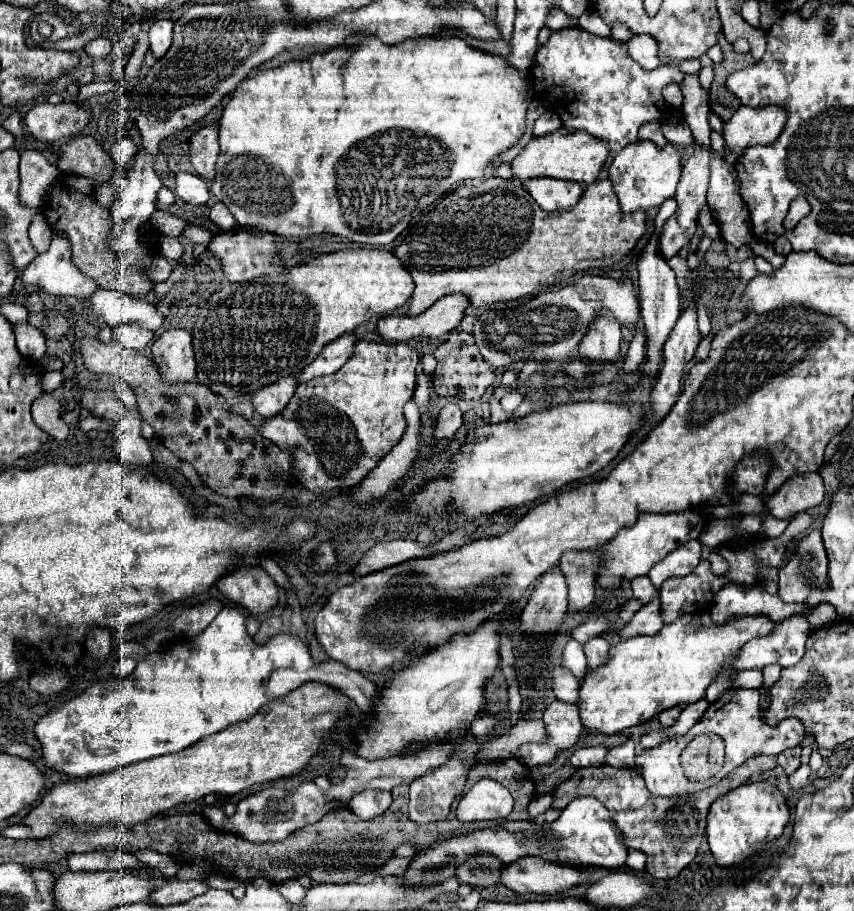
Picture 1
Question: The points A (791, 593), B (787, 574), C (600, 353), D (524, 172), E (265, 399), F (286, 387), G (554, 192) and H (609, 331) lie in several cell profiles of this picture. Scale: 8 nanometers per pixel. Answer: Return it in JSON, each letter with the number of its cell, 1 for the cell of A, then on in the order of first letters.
{"A":1,"B":1,"C":2,"D":3,"E":4,"F":4,"G":5,"H":2}

